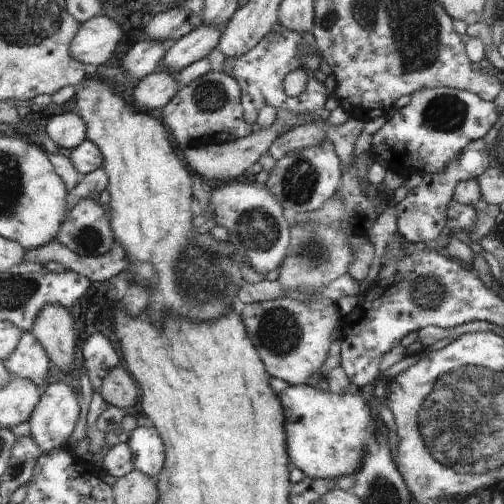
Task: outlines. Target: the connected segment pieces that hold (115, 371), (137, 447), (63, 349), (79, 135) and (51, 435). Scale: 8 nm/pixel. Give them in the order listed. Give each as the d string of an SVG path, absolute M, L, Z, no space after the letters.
M120 364L108 371L99 393L108 405L126 410L134 406L140 397L139 387L135 382Z
M152 424L137 426L127 442L131 448L136 470L156 477L166 462L166 448Z
M61 304L44 305L38 311L30 331L48 353L52 365L60 367L62 372L73 372L78 367L77 363L73 363L76 334L69 309Z
M75 112L54 116L46 126L46 132L58 146L76 148L87 139L87 126Z
M56 381L44 388L44 393L39 398L38 404L34 407L29 418L31 437L41 448L43 453L49 453L58 447L67 447L67 440L72 434L80 412L79 394L62 381Z

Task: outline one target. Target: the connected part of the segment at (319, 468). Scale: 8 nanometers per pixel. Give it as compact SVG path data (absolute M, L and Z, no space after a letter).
M289 385L282 394L278 394L283 408L284 428L286 433L287 453L292 467L298 467L305 476L313 479L339 479L356 472L363 463L369 448L369 440L374 437L372 432L375 422L370 409L361 395L355 395L352 389L345 394L326 393L318 387L309 385Z

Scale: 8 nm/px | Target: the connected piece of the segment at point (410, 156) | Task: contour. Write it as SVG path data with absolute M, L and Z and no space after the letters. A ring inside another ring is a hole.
M436 87L433 89L420 89L410 95L410 103L398 109L390 121L372 136L371 152L373 162L379 162L386 169L394 168L402 175L419 173L441 173L448 162L457 157L470 141L488 137L491 125L498 120L498 112L494 102L486 102L482 97L470 91L450 87Z

